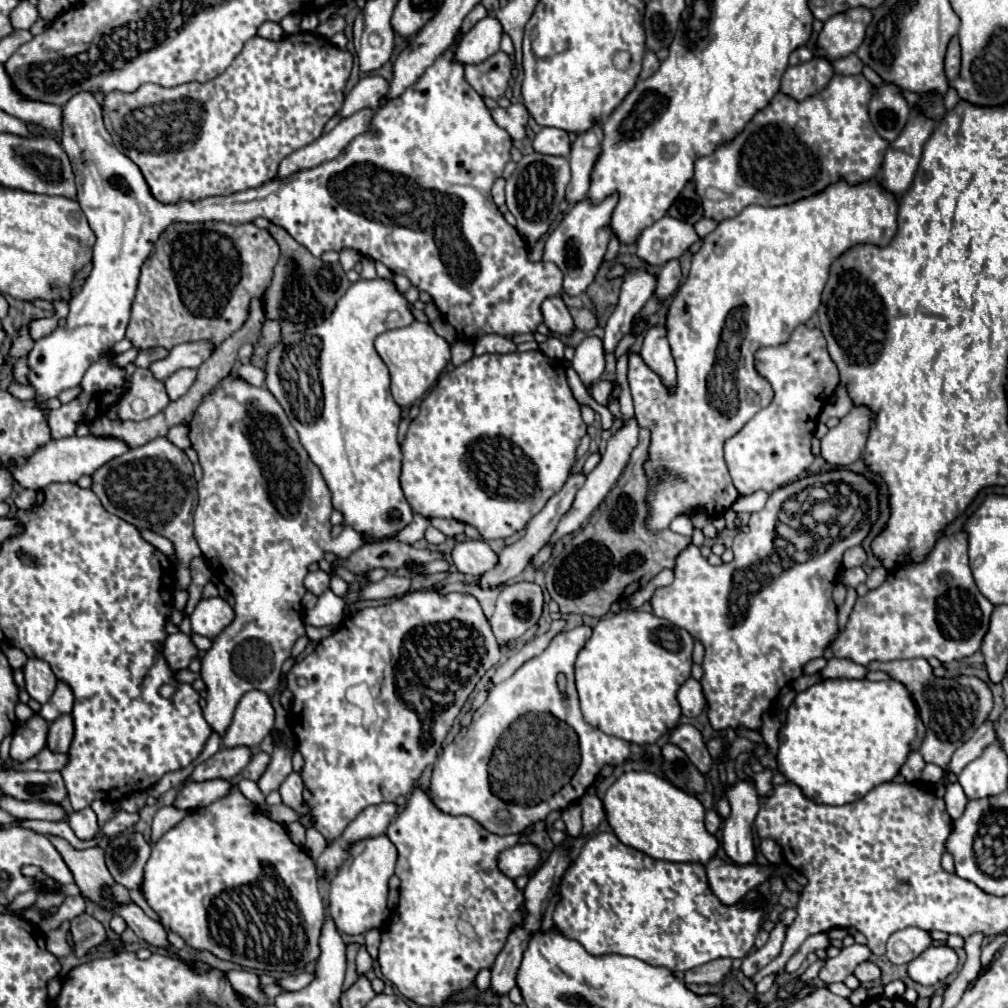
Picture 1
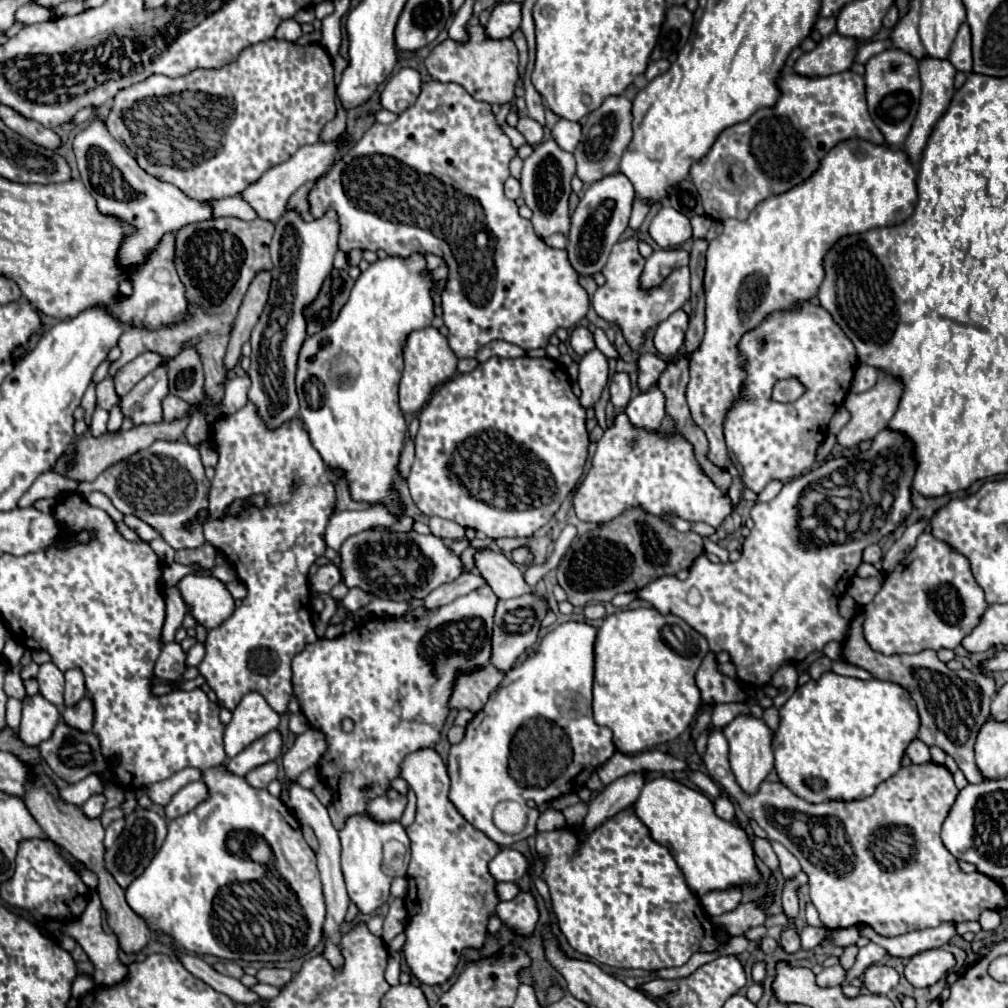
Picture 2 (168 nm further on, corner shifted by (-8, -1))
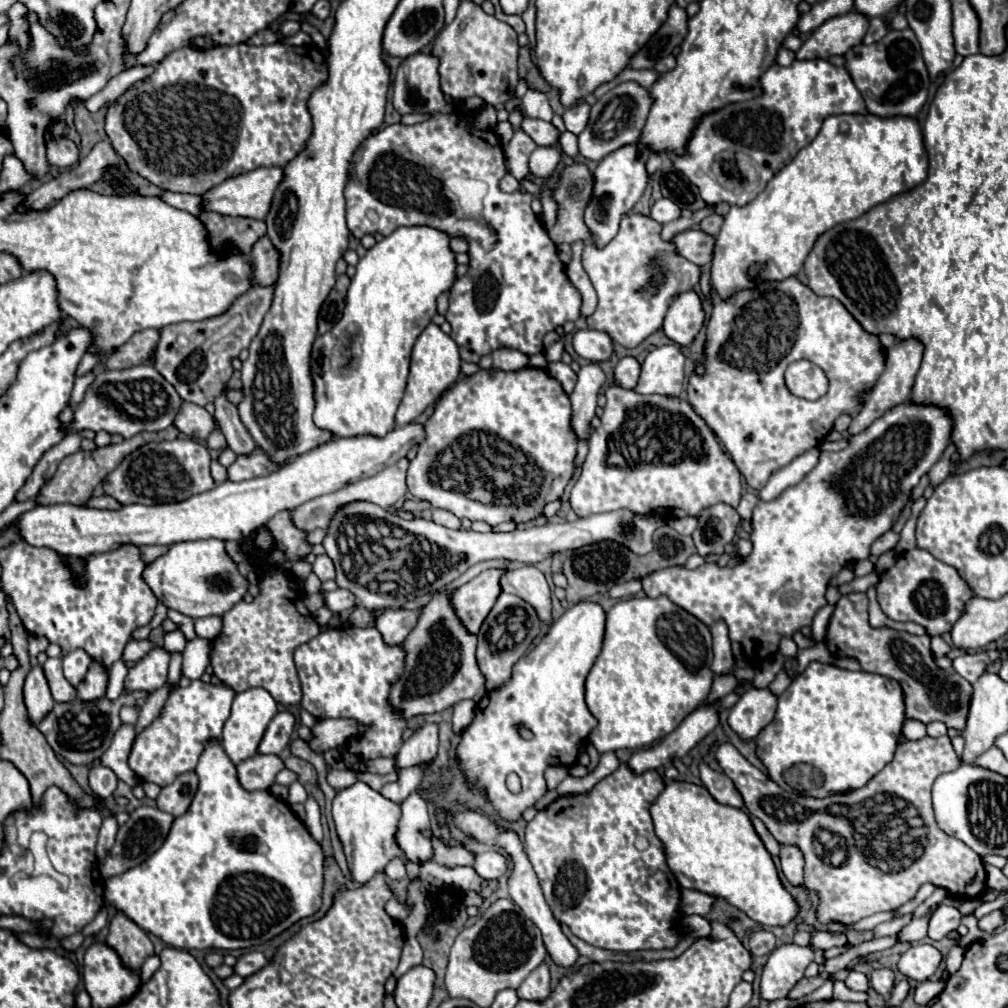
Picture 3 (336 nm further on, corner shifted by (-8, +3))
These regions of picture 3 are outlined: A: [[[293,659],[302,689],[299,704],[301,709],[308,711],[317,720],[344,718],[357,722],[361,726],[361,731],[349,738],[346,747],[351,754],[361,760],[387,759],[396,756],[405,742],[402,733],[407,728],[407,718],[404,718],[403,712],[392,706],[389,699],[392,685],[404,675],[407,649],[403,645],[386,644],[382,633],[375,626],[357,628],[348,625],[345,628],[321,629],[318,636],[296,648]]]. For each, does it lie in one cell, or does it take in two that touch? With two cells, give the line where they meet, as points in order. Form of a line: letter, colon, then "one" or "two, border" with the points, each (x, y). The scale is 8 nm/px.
A: one

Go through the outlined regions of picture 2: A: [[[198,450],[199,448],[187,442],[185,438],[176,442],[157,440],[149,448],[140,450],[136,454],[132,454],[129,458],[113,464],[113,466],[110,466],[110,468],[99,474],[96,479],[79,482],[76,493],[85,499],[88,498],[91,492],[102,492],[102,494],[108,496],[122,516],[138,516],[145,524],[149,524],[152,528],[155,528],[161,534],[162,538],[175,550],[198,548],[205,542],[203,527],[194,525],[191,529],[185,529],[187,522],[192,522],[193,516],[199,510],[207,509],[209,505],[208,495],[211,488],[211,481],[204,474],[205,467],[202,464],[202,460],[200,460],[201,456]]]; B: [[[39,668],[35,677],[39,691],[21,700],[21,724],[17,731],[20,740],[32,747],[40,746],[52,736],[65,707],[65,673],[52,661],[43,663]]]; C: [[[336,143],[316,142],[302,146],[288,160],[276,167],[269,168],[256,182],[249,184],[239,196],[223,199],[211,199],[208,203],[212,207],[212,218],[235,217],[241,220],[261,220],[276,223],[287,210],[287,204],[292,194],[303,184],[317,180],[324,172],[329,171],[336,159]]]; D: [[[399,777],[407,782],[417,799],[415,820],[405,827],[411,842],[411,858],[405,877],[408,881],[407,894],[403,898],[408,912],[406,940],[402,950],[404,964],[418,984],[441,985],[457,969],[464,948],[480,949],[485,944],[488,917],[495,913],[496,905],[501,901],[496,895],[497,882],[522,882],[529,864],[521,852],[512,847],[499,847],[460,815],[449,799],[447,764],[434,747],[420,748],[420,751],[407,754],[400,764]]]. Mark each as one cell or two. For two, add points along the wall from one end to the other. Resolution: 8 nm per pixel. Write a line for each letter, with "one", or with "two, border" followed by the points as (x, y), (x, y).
A: one
B: two, border (39, 691), (41, 695), (61, 710)
C: two, border (241, 195), (249, 206), (257, 216)
D: two, border (501, 848), (487, 864), (487, 870), (496, 882)

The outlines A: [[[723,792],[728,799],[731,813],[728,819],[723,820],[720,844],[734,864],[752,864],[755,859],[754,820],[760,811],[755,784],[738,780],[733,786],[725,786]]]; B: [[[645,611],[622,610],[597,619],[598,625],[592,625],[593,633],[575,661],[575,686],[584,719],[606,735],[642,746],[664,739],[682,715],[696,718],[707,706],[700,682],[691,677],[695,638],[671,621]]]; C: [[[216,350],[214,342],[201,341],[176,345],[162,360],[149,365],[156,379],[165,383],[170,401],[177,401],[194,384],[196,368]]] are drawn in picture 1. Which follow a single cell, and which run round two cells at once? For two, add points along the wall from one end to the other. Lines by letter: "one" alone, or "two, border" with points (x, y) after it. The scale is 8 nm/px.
A: one
B: two, border (690, 676), (679, 687), (676, 694), (681, 715)
C: two, border (195, 369), (188, 367), (180, 368), (172, 372), (163, 382)

